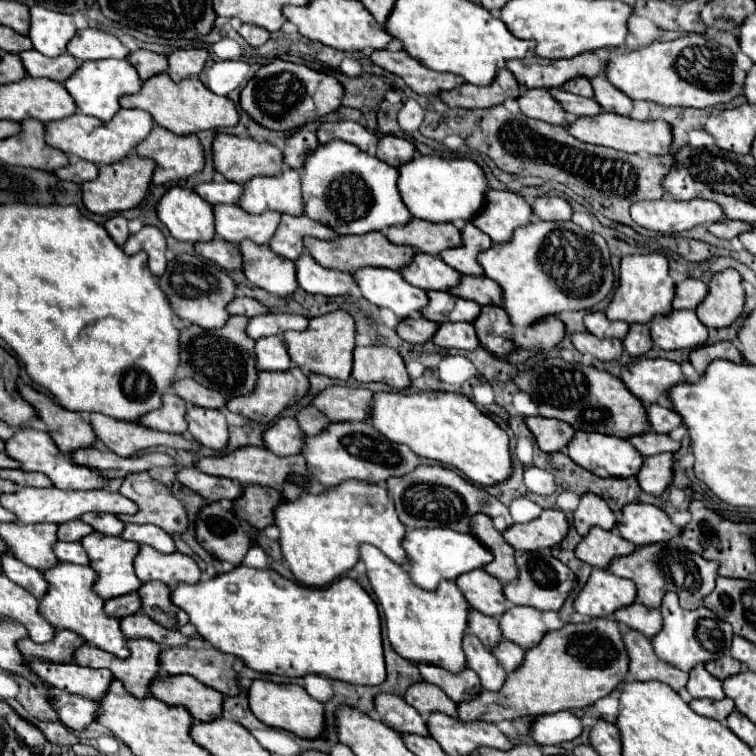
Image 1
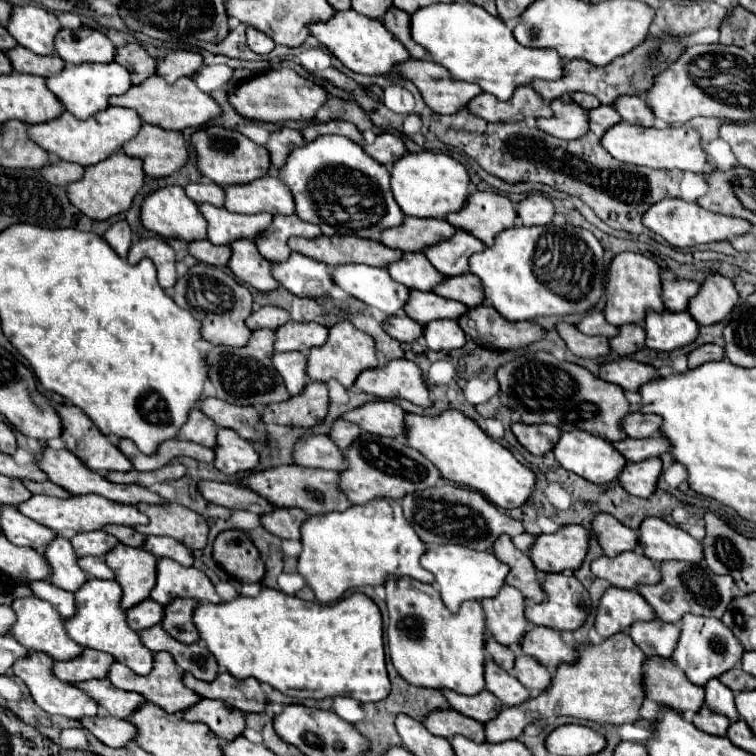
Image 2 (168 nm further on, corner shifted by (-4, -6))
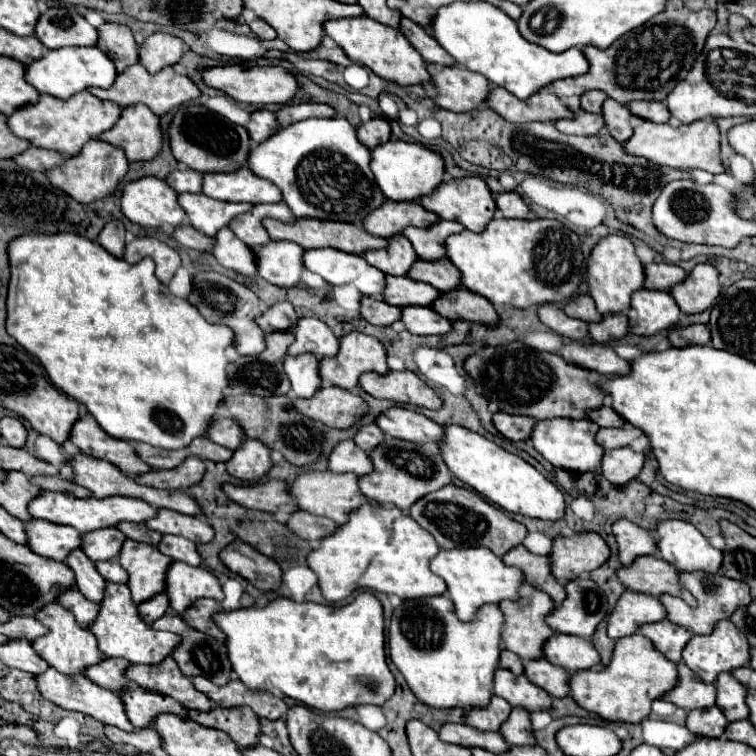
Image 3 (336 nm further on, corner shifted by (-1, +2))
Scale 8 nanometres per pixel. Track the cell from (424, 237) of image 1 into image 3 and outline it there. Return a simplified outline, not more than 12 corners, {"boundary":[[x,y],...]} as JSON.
{"boundary":[[386,201],[364,219],[370,235],[390,239],[440,217],[420,203]]}

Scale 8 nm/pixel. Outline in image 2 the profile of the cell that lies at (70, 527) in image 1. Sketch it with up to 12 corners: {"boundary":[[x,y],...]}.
{"boundary":[[105,531],[77,533],[71,545],[79,557],[105,557],[119,545]]}

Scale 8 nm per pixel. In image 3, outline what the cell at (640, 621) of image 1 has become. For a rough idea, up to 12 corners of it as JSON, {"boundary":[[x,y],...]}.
{"boundary":[[668,619],[646,623],[638,633],[648,637],[666,659],[678,663],[692,637]]}

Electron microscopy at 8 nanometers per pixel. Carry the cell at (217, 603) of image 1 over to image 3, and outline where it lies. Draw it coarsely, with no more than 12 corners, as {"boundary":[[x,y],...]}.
{"boundary":[[382,605],[220,611],[238,679],[322,711],[396,687]]}

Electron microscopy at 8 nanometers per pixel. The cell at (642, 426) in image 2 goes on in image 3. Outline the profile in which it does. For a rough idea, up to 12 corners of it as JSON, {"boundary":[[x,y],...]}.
{"boundary":[[608,405],[588,411],[588,417],[600,427],[626,425]]}

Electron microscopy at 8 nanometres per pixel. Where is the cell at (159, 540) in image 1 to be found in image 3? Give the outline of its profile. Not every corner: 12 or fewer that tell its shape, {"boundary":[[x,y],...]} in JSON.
{"boundary":[[162,535],[156,545],[174,561],[200,565],[196,545],[184,537]]}

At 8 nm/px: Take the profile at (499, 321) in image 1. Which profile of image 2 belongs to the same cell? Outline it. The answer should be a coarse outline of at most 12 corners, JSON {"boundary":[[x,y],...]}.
{"boundary":[[491,305],[457,323],[477,345],[519,349],[543,337],[531,321],[507,321]]}

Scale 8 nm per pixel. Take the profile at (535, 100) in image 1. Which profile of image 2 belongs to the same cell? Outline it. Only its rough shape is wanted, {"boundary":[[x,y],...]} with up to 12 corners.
{"boundary":[[569,95],[551,101],[555,115],[539,127],[557,139],[579,139],[589,115]]}

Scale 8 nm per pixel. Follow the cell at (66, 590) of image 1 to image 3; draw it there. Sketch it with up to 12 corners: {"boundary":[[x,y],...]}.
{"boundary":[[108,583],[88,627],[104,657],[156,665],[180,637],[152,631]]}

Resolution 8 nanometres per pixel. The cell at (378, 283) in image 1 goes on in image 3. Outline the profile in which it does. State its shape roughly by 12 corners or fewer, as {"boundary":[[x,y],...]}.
{"boundary":[[310,249],[304,265],[330,285],[384,299],[386,275],[364,255]]}

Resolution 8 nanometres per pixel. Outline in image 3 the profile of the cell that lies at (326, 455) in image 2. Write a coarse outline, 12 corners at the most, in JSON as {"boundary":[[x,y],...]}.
{"boundary":[[350,439],[340,441],[328,455],[328,469],[366,475],[368,455]]}

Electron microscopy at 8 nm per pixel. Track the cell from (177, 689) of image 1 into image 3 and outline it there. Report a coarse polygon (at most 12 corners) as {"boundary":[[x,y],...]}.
{"boundary":[[250,707],[188,711],[200,725],[220,729],[242,749],[258,743]]}

